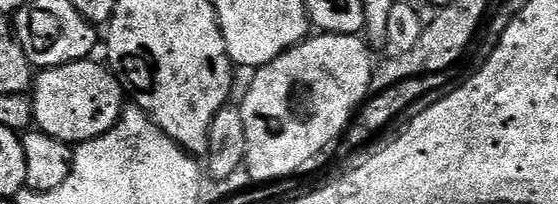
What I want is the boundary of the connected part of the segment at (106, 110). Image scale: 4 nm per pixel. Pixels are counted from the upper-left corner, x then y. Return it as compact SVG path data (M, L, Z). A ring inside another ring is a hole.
M93 58L77 59L74 63L39 70L33 76L33 126L37 130L48 133L48 137L77 145L108 133L118 124L124 110L123 89L117 77L111 75L101 62L94 62Z

